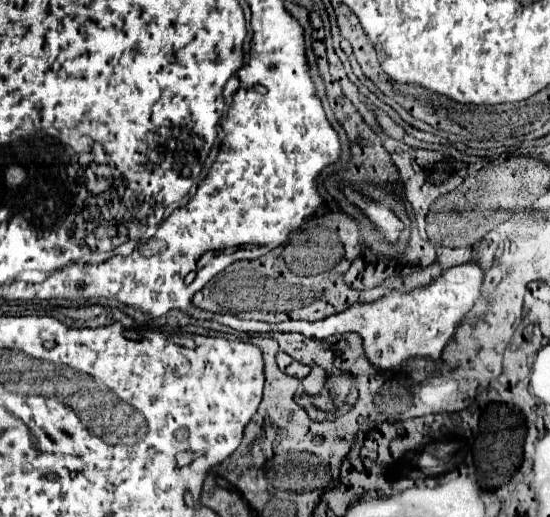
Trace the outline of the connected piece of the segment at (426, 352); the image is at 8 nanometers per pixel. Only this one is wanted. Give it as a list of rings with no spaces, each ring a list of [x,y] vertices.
[[[466,263],[466,265],[458,265],[458,267],[452,267],[452,269],[444,271],[432,285],[428,285],[424,289],[418,289],[418,291],[412,291],[412,293],[406,293],[406,295],[390,293],[388,297],[384,297],[380,301],[374,301],[374,303],[356,303],[342,313],[336,313],[332,317],[326,317],[324,321],[318,321],[318,325],[310,323],[310,321],[284,321],[284,323],[276,323],[276,325],[264,323],[264,321],[246,321],[244,327],[246,327],[246,333],[294,331],[294,333],[302,333],[302,335],[306,335],[310,339],[318,339],[318,341],[326,339],[326,337],[332,337],[336,333],[358,333],[362,337],[362,347],[364,347],[364,353],[366,353],[370,365],[376,367],[382,373],[394,373],[396,375],[396,373],[400,373],[402,365],[412,357],[426,357],[426,359],[432,359],[432,361],[440,359],[440,353],[446,347],[448,339],[454,335],[458,323],[468,315],[470,307],[480,297],[482,281],[484,281],[482,269],[474,263]]]

